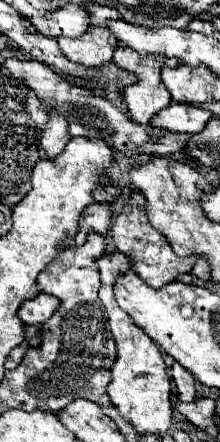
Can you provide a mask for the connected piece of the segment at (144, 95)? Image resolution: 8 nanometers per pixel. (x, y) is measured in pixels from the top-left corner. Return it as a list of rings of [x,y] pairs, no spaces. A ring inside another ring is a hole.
[[[119,44],[119,48],[117,48],[115,54],[113,54],[113,62],[115,62],[119,68],[123,68],[123,70],[127,70],[127,72],[131,72],[131,74],[137,76],[137,82],[125,88],[125,92],[123,92],[123,104],[125,104],[125,110],[129,112],[131,120],[133,120],[135,124],[143,126],[143,128],[151,134],[151,138],[153,138],[155,142],[159,142],[161,136],[165,136],[165,130],[153,126],[151,120],[153,120],[153,116],[155,116],[157,112],[161,112],[163,108],[167,108],[167,106],[171,104],[169,92],[165,90],[159,72],[161,72],[161,66],[163,66],[165,62],[167,62],[169,66],[177,66],[177,64],[179,64],[177,58],[141,58],[141,56],[137,56],[135,50],[129,50],[127,46]]]

